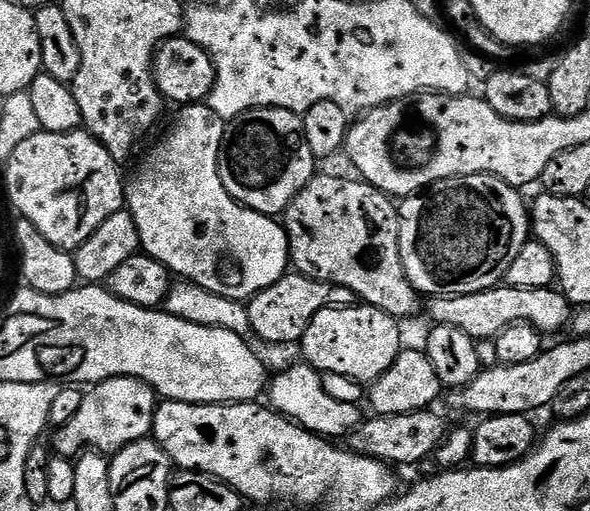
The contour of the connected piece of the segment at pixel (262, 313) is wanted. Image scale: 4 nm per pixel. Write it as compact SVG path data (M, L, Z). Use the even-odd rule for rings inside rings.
M288 271L284 273L281 279L277 279L277 283L273 283L273 287L265 287L265 291L261 291L257 296L250 298L246 302L247 314L249 315L249 323L251 324L252 334L263 341L268 341L271 345L291 345L302 342L307 323L313 319L313 315L317 315L317 311L322 309L348 309L357 304L357 298L353 291L349 291L340 285L331 285L328 281L317 281L314 277L307 277L303 273Z

